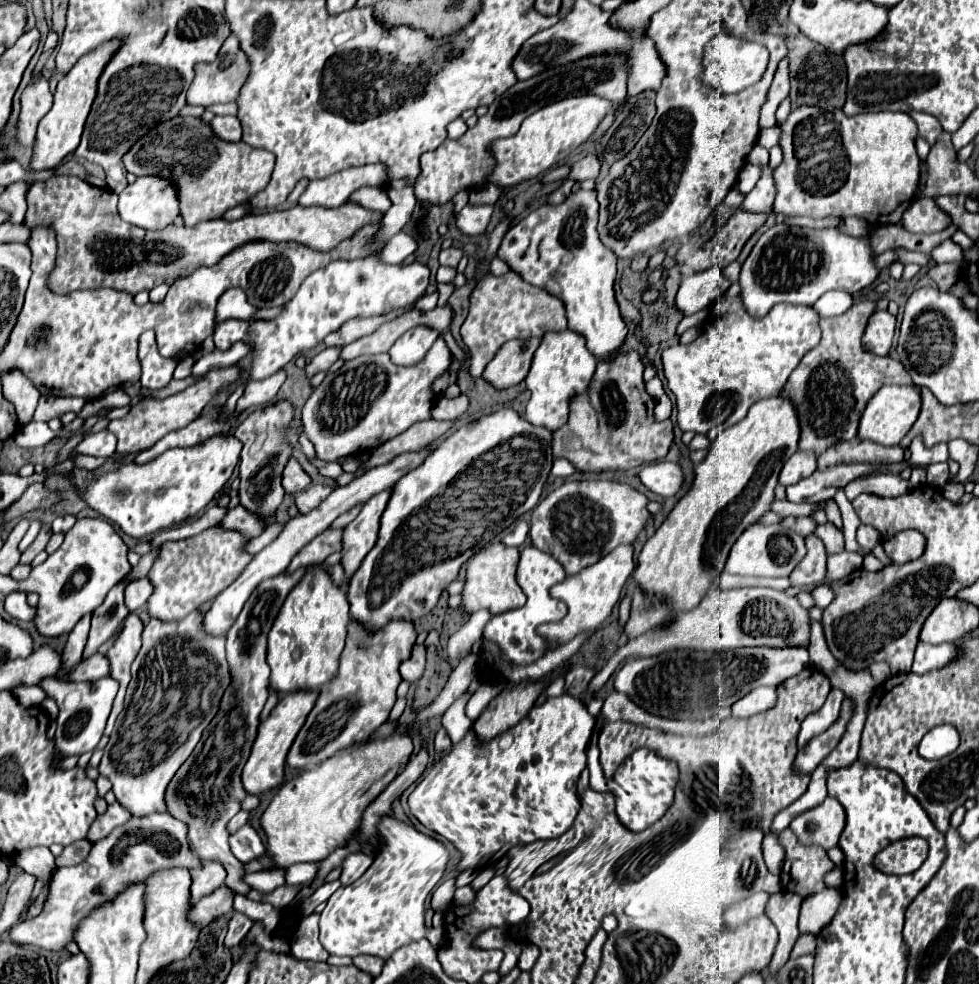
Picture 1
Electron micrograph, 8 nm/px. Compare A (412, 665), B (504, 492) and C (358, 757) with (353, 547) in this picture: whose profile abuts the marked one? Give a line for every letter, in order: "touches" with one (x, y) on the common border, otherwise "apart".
A: apart
B: touches (377, 535)
C: apart

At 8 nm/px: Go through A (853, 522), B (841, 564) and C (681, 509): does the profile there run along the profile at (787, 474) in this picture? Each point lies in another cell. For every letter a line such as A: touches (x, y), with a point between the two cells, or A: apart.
A: apart
B: apart
C: touches (783, 464)

